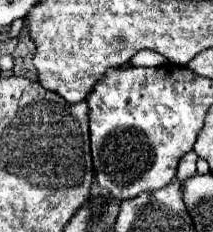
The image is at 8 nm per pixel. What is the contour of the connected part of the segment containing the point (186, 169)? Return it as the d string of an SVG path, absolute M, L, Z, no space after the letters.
M189 151L187 155L183 155L183 159L177 167L177 179L185 181L187 177L195 175L195 163L197 163L197 153L195 151Z

